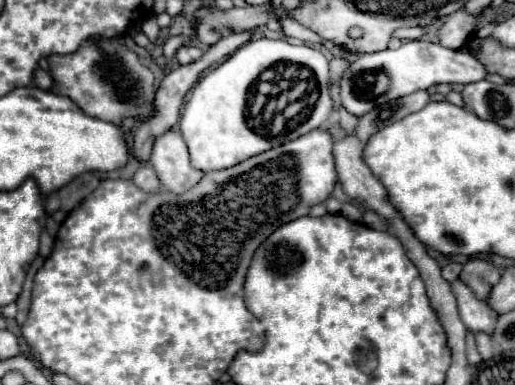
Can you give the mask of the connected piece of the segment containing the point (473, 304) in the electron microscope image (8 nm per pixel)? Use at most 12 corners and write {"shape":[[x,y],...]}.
{"shape":[[461,281],[451,283],[469,331],[491,333],[497,313]]}

